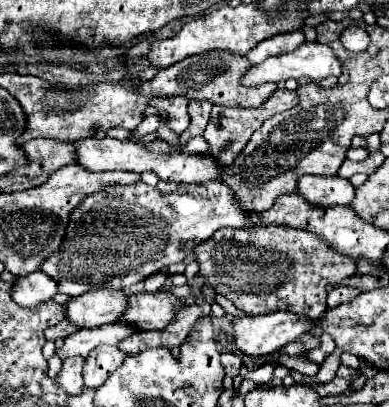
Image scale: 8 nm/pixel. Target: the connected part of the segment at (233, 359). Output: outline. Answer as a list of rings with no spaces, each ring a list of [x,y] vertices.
[[[224,352],[222,354],[222,366],[224,366],[224,370],[226,372],[238,372],[238,366],[242,364],[242,360],[240,360],[240,356],[236,354],[236,352]]]

